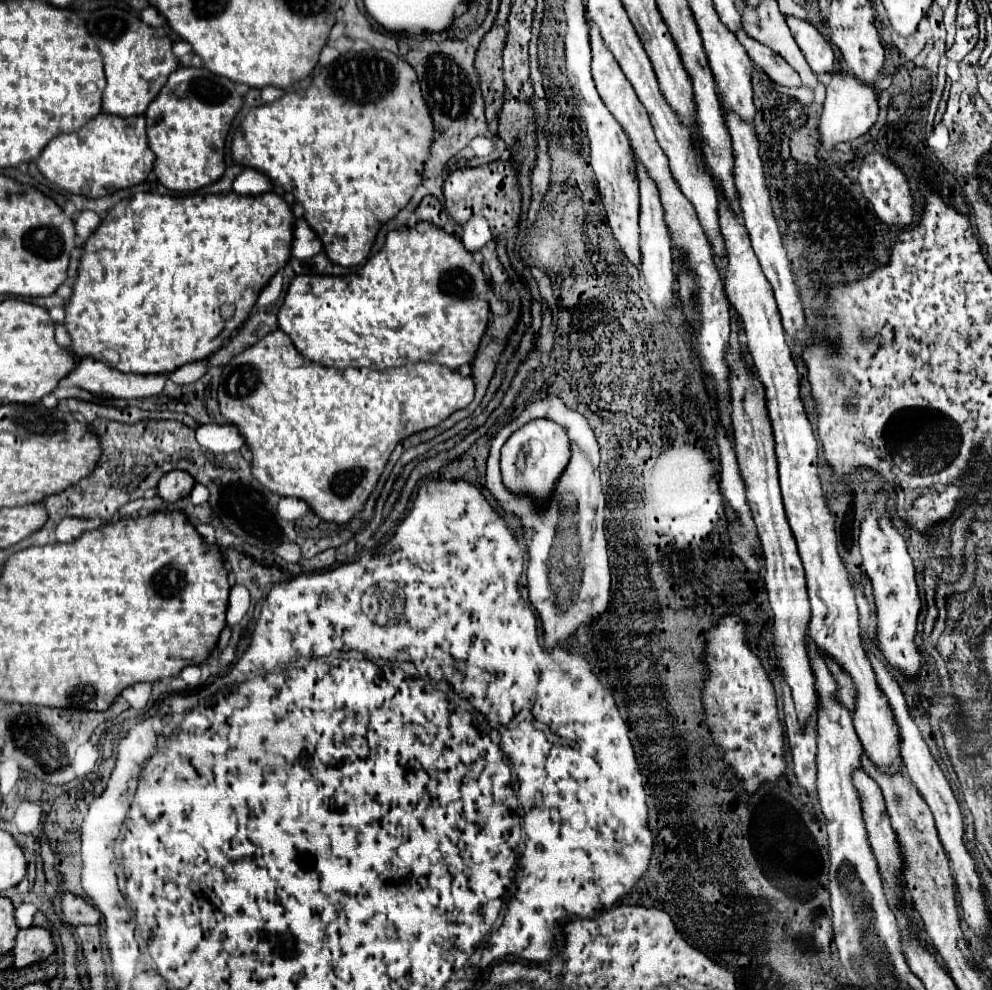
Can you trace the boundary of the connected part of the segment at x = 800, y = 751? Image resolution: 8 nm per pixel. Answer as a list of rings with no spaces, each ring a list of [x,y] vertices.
[[[783,682],[783,710],[785,710],[785,728],[789,738],[789,748],[793,754],[793,770],[801,788],[809,794],[817,792],[817,768],[815,768],[815,754],[817,754],[817,732],[815,726],[807,726],[801,730],[795,716],[795,706],[791,700],[789,686]]]

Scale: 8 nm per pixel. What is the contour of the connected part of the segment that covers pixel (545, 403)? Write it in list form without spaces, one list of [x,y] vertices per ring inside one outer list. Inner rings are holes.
[[[549,396],[545,400],[537,400],[531,406],[527,406],[519,418],[515,418],[511,424],[501,428],[497,436],[491,440],[491,452],[487,460],[487,488],[499,502],[499,506],[505,510],[505,514],[515,516],[523,528],[525,534],[525,546],[529,554],[529,564],[527,564],[527,580],[529,580],[529,602],[537,610],[543,626],[543,642],[547,650],[553,650],[555,646],[563,644],[569,640],[579,626],[589,624],[597,620],[609,604],[609,586],[611,586],[611,574],[609,574],[609,562],[607,562],[607,540],[605,540],[605,496],[601,488],[601,478],[599,478],[599,446],[593,436],[593,430],[589,428],[587,420],[579,414],[567,408],[559,398]],[[535,418],[547,418],[553,420],[561,426],[567,428],[569,440],[571,440],[571,460],[567,470],[557,482],[557,488],[543,508],[537,506],[529,496],[525,498],[523,494],[511,494],[503,482],[501,482],[501,472],[499,472],[499,450],[507,442],[507,438],[521,426],[525,426],[529,420]]]

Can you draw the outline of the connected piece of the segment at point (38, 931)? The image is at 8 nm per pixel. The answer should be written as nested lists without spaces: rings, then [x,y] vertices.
[[[29,926],[17,934],[17,942],[13,948],[15,968],[25,968],[37,962],[47,960],[55,952],[53,934],[41,926]]]

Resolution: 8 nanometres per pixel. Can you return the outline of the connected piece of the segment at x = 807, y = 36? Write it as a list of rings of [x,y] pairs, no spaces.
[[[787,16],[787,24],[791,28],[793,38],[797,40],[801,52],[807,58],[807,64],[813,72],[831,72],[833,68],[833,48],[831,44],[817,32],[815,26],[811,26],[807,20],[797,16]]]

